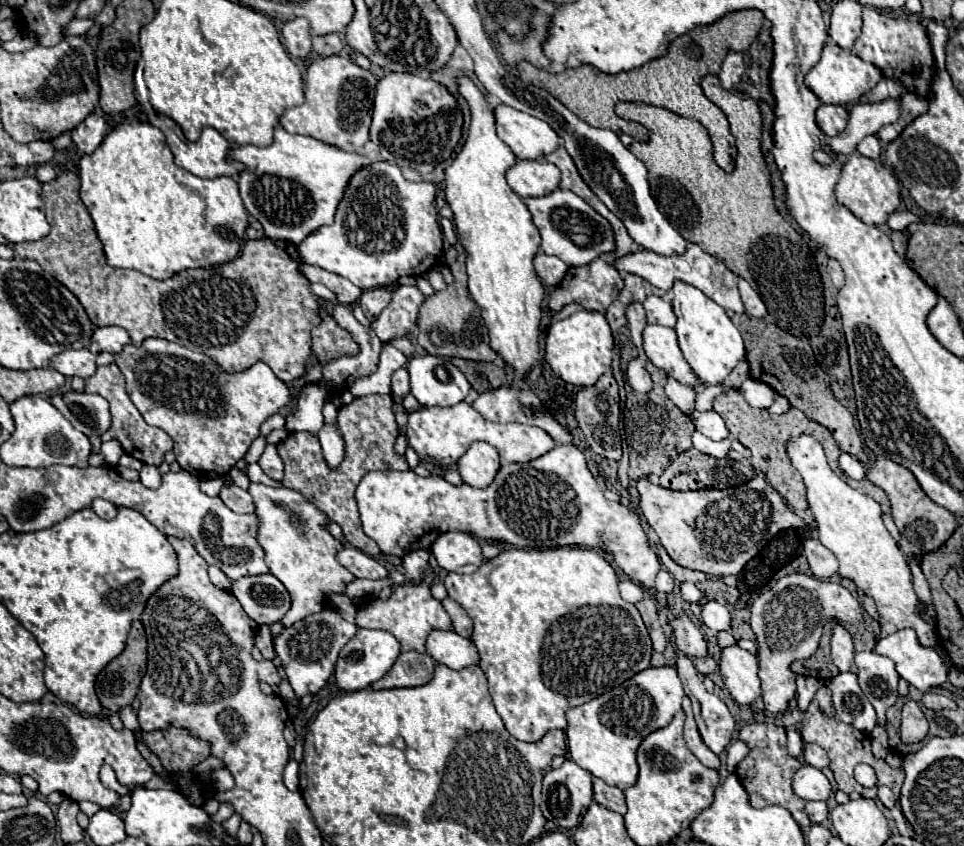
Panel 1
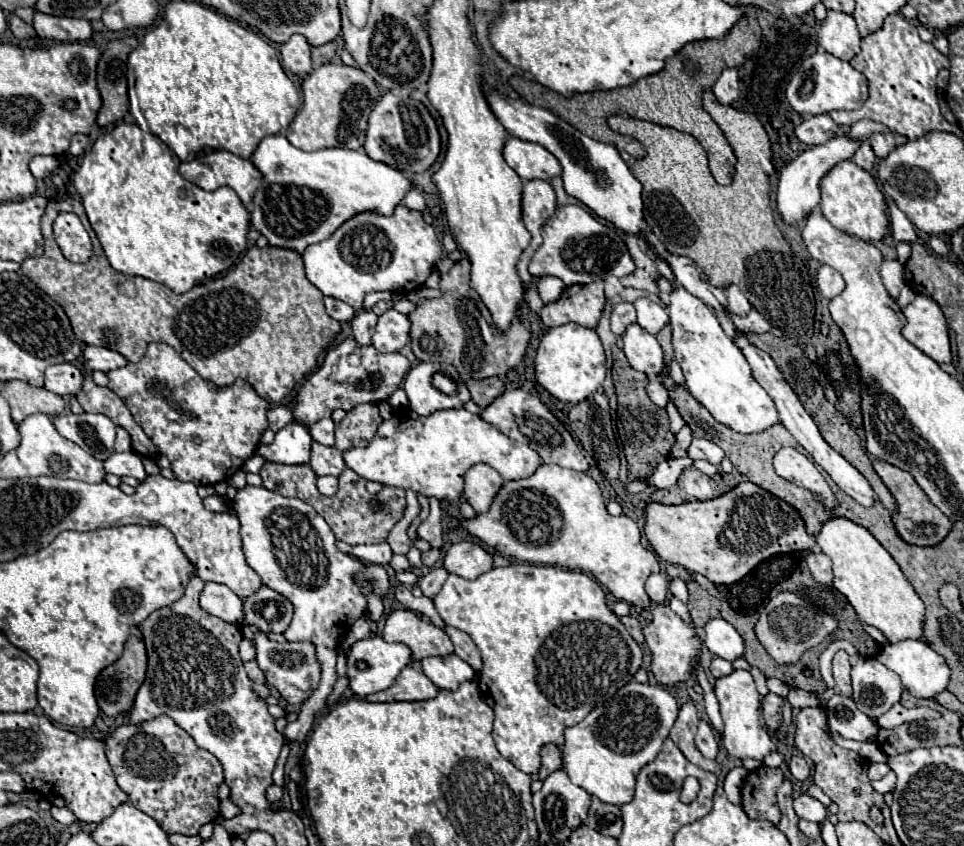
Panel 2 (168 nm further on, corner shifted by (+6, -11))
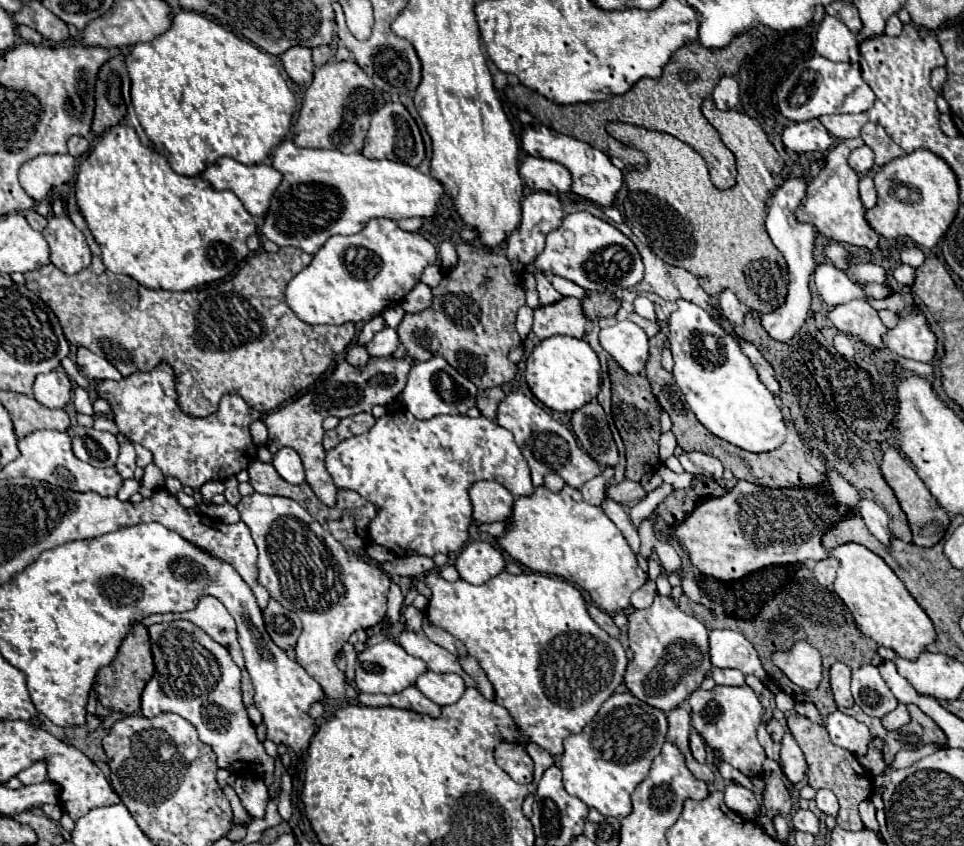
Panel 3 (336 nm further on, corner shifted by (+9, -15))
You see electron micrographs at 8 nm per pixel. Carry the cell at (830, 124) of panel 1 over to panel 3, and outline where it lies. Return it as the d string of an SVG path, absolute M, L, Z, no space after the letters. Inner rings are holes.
M808 120L790 124L782 134L784 146L794 152L824 152L834 146L834 136L820 124L820 120Z

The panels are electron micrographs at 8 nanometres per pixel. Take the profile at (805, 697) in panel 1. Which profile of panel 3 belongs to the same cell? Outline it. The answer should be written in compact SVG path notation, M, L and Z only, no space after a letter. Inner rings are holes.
M848 542L830 550L838 560L838 576L834 580L834 592L842 598L854 616L858 630L872 638L876 644L892 648L898 656L914 660L936 638L932 620L910 596L902 580L888 568L888 564L862 544Z

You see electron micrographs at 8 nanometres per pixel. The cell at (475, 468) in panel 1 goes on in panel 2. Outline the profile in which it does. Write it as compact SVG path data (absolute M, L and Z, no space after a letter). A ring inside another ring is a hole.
M475 464L465 474L465 500L475 508L477 514L483 514L491 508L493 498L503 486L503 478L487 464Z

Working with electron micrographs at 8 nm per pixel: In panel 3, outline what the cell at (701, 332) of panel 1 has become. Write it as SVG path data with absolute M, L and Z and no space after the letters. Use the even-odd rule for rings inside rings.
M676 300L678 310L670 316L670 350L674 356L674 380L682 390L688 406L696 418L718 438L740 446L750 452L770 452L778 448L788 434L784 424L784 414L776 406L774 396L758 380L748 358L740 352L732 334L718 326L710 314L688 300ZM704 340L716 340L720 352L724 352L724 364L702 366L696 348Z

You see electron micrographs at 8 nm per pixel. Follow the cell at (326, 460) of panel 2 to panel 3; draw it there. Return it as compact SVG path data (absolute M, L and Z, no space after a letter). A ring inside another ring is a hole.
M372 356L364 368L352 368L352 364L348 364L346 360L340 360L336 364L332 376L328 376L320 384L316 384L312 392L306 392L300 398L286 402L278 410L264 416L264 422L268 426L268 434L270 434L268 436L270 452L274 454L280 446L294 448L304 462L306 482L310 484L314 494L324 504L334 506L336 486L332 484L332 478L328 476L328 470L324 468L326 452L322 448L322 436L324 436L322 420L326 416L346 418L346 416L354 416L360 412L370 412L376 404L386 406L390 402L394 402L396 396L404 390L404 384L408 380L408 372L410 372L410 362L404 358L394 358L394 356L390 356L390 358Z

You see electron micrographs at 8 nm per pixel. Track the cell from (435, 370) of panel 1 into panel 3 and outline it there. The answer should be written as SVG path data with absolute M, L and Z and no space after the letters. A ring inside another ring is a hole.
M438 356L426 362L416 362L410 370L406 388L402 390L402 402L406 410L412 412L418 420L428 420L440 414L466 414L466 410L474 404L472 394L468 394L466 390L462 394L462 390L458 388L456 400L450 404L444 402L436 386L436 376L440 370L446 372L448 364Z

